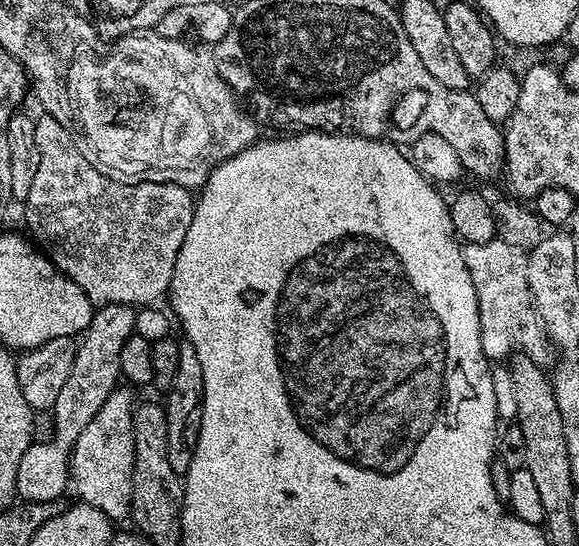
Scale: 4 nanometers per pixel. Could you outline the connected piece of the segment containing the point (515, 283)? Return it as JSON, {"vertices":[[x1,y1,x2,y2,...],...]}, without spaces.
{"vertices":[[495,239,488,243,466,245,462,254,476,287,482,354,491,362,502,363,515,351,521,351,537,363,544,362,548,338,542,332,538,315,534,312,534,302,530,300,526,253]]}

